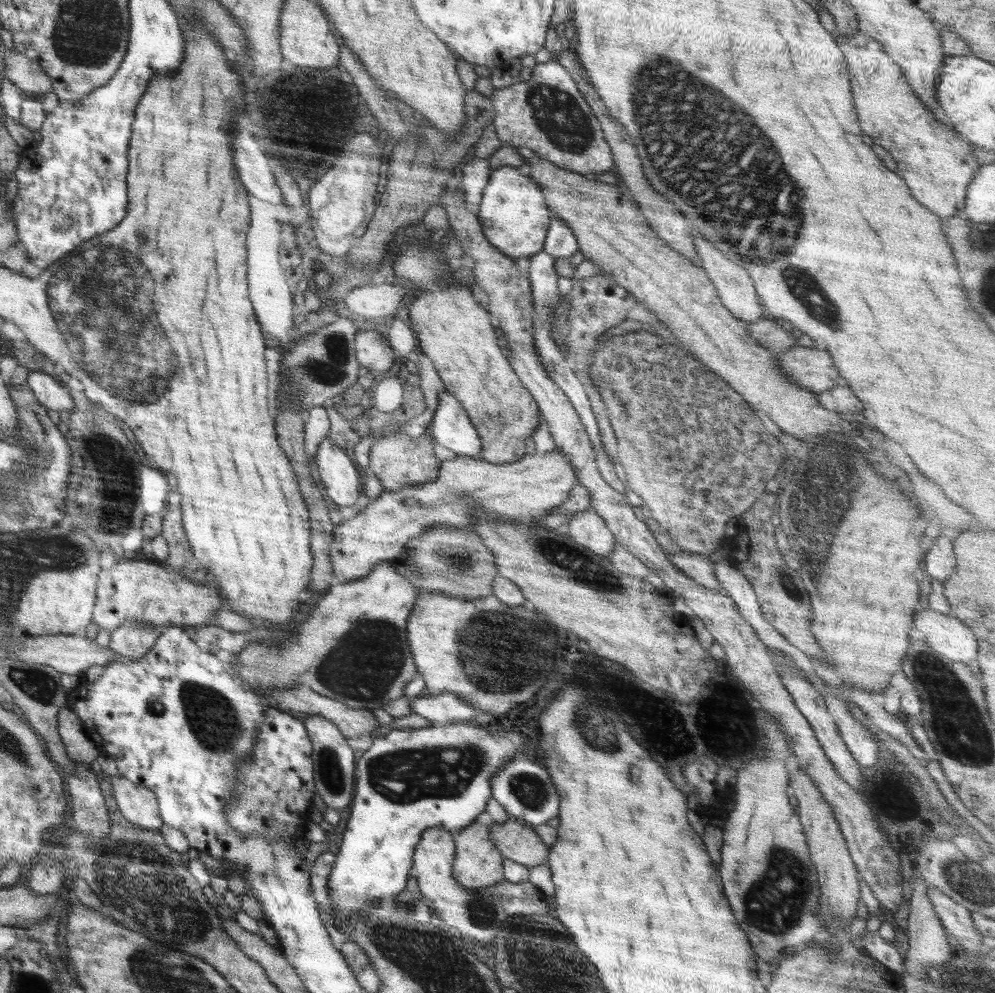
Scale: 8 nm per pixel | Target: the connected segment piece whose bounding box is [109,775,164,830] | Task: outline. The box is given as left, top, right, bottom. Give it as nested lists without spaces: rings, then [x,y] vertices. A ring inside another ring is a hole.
[[[118,775],[109,778],[114,786],[114,800],[118,800],[118,808],[126,820],[143,829],[162,828],[164,822],[159,814],[157,796],[151,790]]]

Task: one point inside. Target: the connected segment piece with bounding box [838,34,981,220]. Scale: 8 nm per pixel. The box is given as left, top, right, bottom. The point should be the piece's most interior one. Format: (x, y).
(938, 167)

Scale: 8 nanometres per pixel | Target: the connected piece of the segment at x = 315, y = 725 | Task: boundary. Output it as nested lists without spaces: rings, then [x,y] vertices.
[[[309,716],[304,720],[305,730],[310,738],[313,751],[313,770],[315,790],[324,800],[328,810],[346,810],[352,802],[355,792],[355,766],[357,755],[354,749],[346,742],[347,738],[338,731],[338,728],[328,720],[318,716]]]

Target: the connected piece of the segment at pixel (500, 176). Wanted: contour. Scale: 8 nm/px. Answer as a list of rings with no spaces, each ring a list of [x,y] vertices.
[[[506,166],[491,172],[479,204],[477,219],[483,236],[510,259],[530,257],[543,250],[551,221],[543,191],[540,183],[530,179],[525,169]]]

